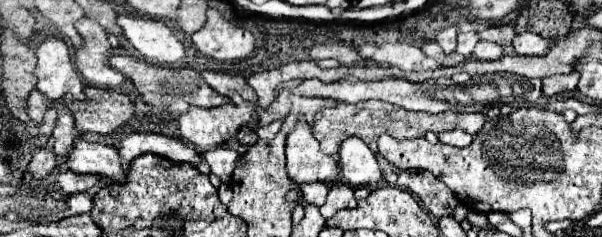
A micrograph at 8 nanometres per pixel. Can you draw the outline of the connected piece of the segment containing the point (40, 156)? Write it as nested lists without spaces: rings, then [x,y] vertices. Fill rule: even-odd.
[[[51,138],[45,148],[35,150],[33,160],[31,160],[31,164],[29,164],[29,172],[31,172],[35,178],[39,178],[39,180],[47,178],[47,176],[57,168],[57,156],[55,156],[55,152],[53,152],[53,142],[55,142],[55,140]]]

